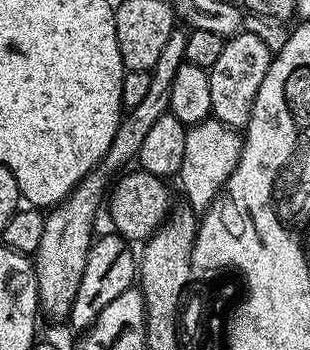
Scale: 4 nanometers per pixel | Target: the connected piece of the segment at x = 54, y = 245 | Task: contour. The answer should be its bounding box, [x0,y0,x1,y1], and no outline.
[33,29,187,320]

